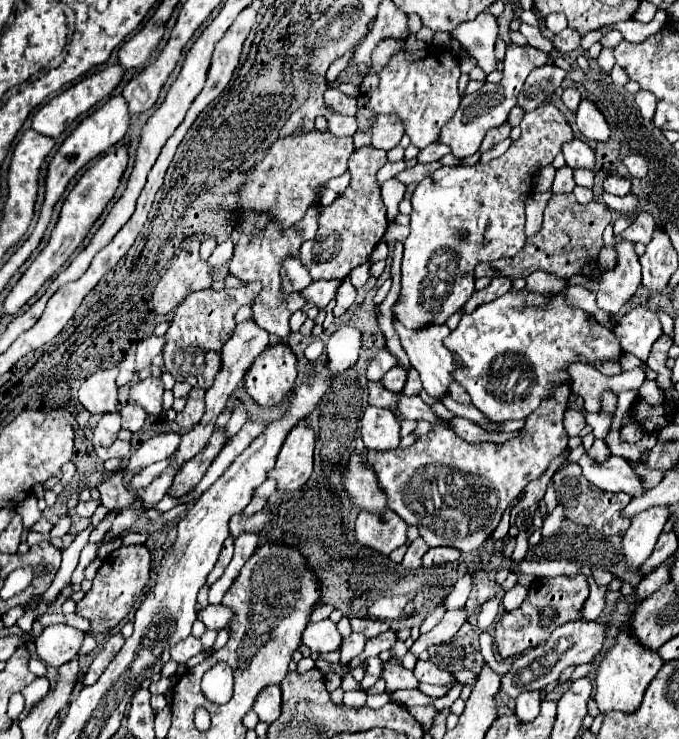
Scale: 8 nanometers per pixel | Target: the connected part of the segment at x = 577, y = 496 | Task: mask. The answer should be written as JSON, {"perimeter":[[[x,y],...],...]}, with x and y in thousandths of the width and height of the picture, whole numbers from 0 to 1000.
{"perimeter":[[[832,621],[832,627],[814,643],[814,656],[817,656],[820,678],[823,683],[829,683],[832,700],[838,705],[856,713],[876,713],[888,724],[909,724],[926,713],[926,705],[915,700],[915,691],[923,686],[929,673],[918,667],[891,667],[873,654],[865,654],[865,648],[859,648],[853,627],[841,627]]]}

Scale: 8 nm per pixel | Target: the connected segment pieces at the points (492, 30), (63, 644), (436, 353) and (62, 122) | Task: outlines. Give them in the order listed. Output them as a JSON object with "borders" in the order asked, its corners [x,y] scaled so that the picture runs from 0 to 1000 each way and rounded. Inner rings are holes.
{"borders":[[[[711,15],[711,20],[703,20],[697,28],[682,28],[667,42],[667,50],[688,64],[688,69],[703,80],[703,88],[723,99],[729,96],[729,53],[732,53],[732,26]]],[[[87,843],[66,848],[60,862],[52,867],[52,876],[60,894],[66,894],[75,903],[90,903],[93,897],[113,889],[122,862],[125,862],[122,854]]],[[[579,434],[582,440],[582,448],[591,459],[591,470],[596,472],[596,478],[602,480],[605,486],[605,494],[617,502],[620,507],[620,516],[623,516],[623,526],[635,535],[635,537],[655,537],[658,535],[658,524],[661,518],[667,516],[664,513],[664,502],[670,499],[670,480],[664,480],[664,475],[658,475],[652,470],[652,459],[664,451],[664,445],[658,440],[644,440],[644,437],[635,437],[629,442],[620,442],[620,445],[596,445],[591,440],[591,434]]],[[[163,88],[155,91],[152,96],[143,96],[137,101],[128,101],[125,107],[119,107],[116,112],[105,115],[102,120],[96,120],[90,129],[78,131],[72,139],[66,139],[52,156],[49,156],[49,175],[54,180],[63,180],[69,185],[87,185],[99,169],[105,169],[116,156],[122,156],[125,150],[131,150],[140,139],[146,139],[149,134],[155,134],[158,129],[163,129],[163,123],[172,118],[172,112],[181,104],[181,91],[175,88]]]]}

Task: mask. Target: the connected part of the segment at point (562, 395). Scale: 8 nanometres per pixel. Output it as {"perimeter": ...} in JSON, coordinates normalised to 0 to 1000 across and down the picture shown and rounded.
{"perimeter":[[[841,516],[820,518],[809,540],[776,564],[764,589],[744,599],[694,602],[673,591],[658,570],[638,572],[635,583],[617,591],[605,605],[576,610],[543,610],[543,627],[558,643],[558,659],[576,675],[573,686],[588,700],[614,710],[632,740],[670,740],[676,746],[700,746],[729,719],[744,689],[770,662],[794,648],[809,627],[835,608],[835,586],[829,581],[829,559],[835,556]]]}

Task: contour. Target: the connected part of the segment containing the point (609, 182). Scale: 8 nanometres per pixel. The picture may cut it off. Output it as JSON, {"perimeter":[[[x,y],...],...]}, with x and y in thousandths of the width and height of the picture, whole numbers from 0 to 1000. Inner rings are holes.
{"perimeter":[[[897,237],[888,245],[888,256],[891,256],[891,261],[918,267],[918,264],[923,264],[929,258],[929,245],[920,242],[920,240],[912,240],[912,237]]]}

